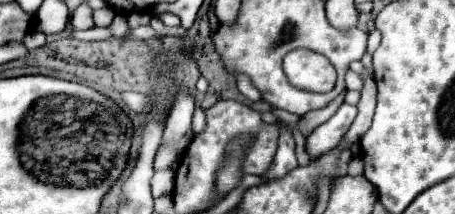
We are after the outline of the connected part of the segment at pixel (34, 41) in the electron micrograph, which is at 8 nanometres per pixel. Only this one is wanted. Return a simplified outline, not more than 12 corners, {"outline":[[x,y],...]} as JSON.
{"outline":[[38,31],[24,37],[26,49],[38,49],[46,43],[46,37]]}

